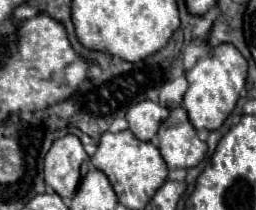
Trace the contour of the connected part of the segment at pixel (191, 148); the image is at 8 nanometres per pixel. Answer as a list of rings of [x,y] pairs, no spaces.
[[[183,107],[171,109],[157,133],[157,147],[169,169],[195,167],[207,153],[207,145],[197,137]]]

